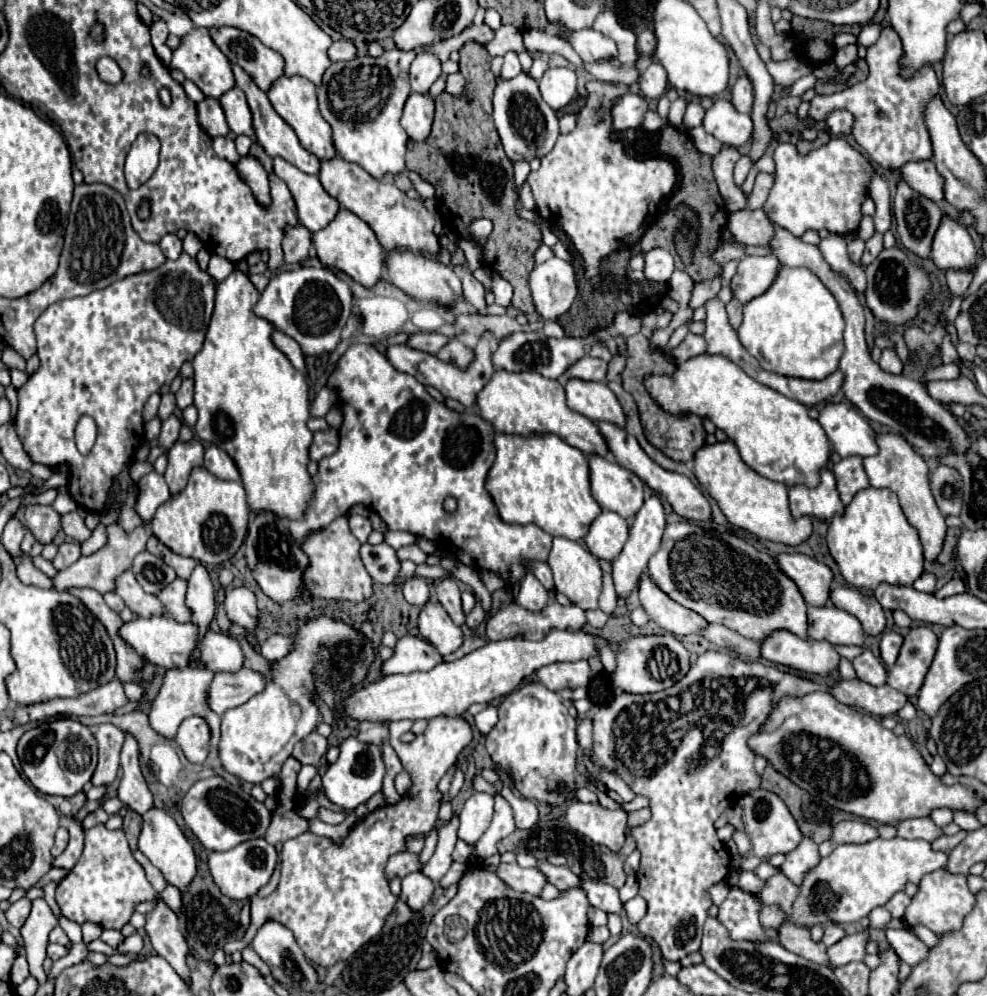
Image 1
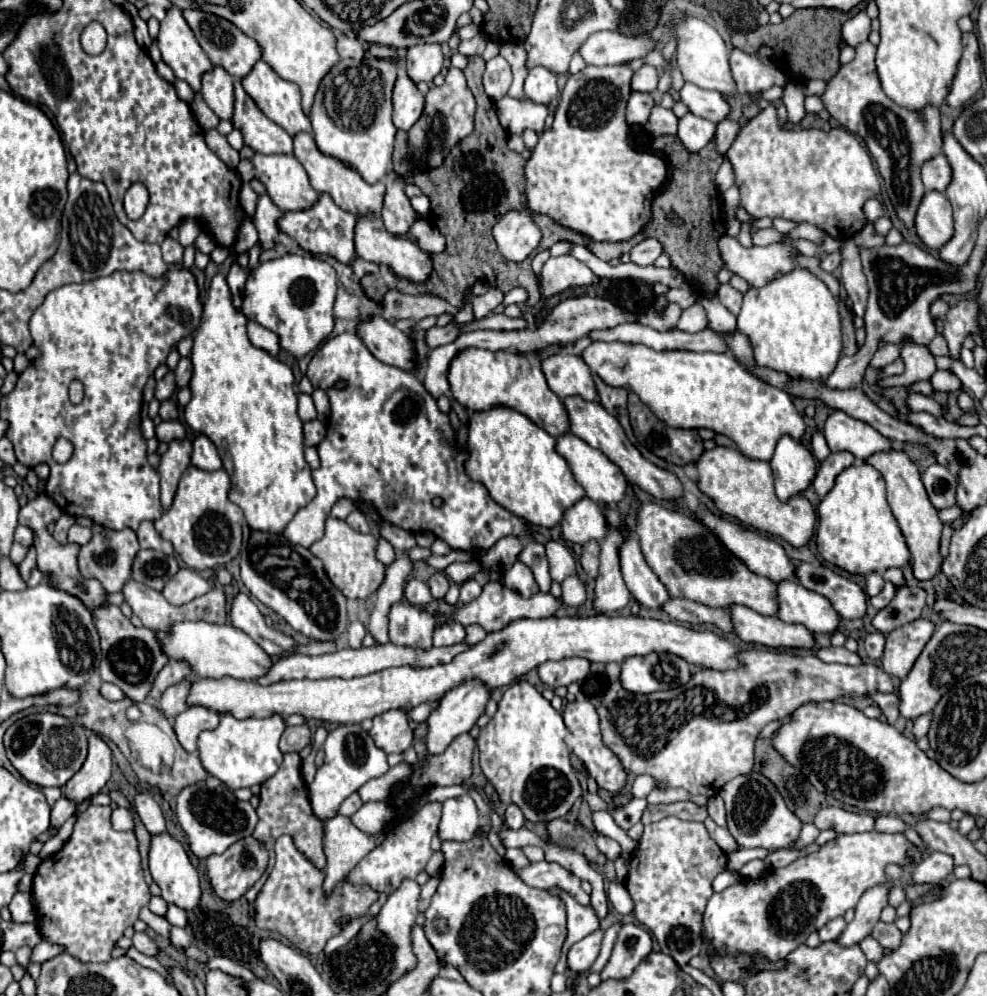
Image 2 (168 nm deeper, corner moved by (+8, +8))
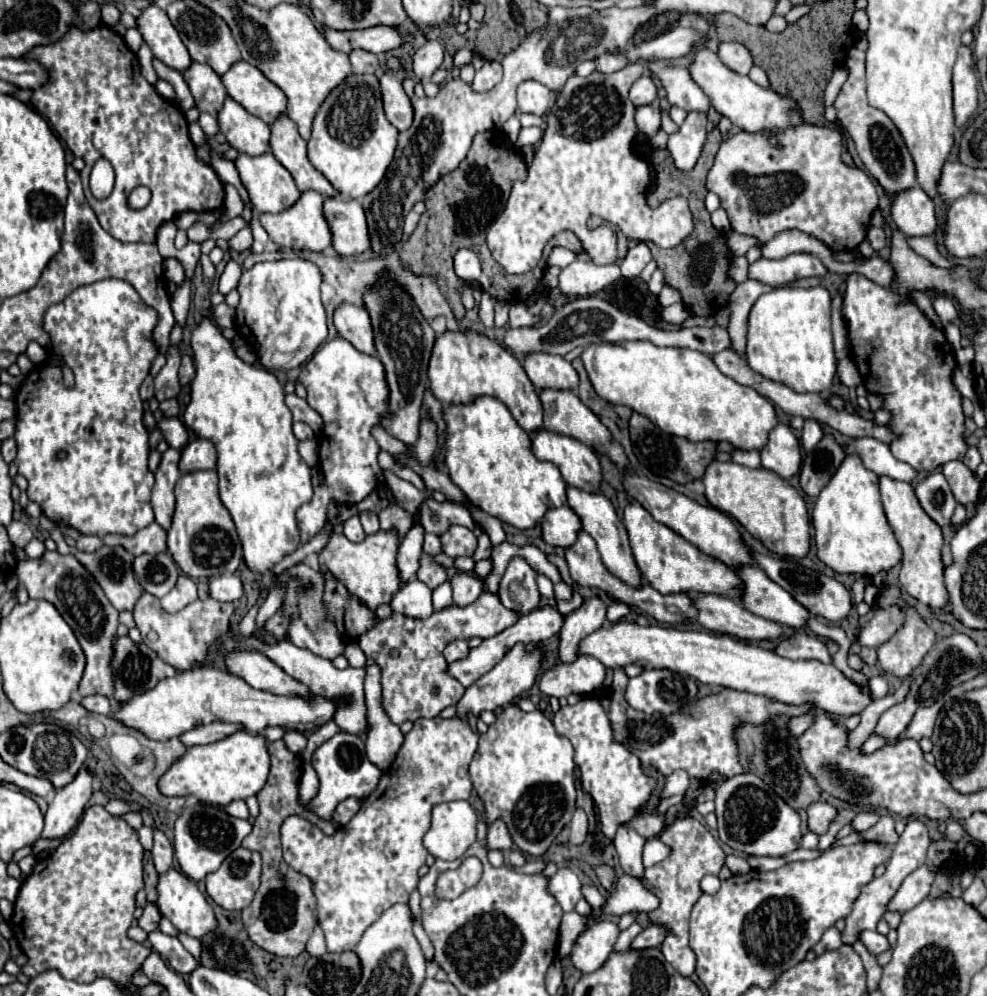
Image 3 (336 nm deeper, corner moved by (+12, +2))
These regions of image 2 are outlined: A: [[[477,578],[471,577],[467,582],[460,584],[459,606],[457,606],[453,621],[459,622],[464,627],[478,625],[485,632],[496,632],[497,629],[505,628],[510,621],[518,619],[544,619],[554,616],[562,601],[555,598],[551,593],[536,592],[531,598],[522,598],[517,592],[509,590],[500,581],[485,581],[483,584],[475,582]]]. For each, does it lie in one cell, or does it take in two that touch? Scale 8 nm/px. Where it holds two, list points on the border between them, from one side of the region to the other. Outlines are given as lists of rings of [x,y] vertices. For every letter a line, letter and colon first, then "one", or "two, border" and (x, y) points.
A: two, border (482, 584), (480, 593), (474, 599), (459, 605)

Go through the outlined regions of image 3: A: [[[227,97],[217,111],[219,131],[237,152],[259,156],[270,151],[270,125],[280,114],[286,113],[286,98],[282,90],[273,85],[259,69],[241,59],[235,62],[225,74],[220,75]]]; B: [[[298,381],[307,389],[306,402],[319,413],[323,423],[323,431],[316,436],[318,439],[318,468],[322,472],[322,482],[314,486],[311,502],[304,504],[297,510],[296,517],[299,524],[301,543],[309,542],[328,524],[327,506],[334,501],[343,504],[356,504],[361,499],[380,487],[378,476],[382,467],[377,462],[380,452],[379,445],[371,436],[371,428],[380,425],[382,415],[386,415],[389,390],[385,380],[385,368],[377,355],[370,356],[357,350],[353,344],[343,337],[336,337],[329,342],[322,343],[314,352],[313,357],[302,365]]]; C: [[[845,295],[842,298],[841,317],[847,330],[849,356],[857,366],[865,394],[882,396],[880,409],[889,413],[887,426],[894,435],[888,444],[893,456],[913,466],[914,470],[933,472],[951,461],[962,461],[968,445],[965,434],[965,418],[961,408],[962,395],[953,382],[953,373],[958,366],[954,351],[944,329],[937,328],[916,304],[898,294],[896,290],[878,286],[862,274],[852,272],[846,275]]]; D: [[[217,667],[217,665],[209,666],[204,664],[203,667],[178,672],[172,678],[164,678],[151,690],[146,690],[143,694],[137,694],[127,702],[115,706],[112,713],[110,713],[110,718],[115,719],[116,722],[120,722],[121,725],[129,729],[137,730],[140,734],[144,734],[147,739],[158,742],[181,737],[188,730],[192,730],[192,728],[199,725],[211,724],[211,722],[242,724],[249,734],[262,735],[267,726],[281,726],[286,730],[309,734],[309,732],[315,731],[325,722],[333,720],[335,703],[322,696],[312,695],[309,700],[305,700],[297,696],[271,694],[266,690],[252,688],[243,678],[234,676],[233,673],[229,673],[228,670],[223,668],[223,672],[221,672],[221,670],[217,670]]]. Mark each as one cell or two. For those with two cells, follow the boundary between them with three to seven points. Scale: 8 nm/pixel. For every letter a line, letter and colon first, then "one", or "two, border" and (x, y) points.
A: two, border (227, 97), (230, 96), (250, 113), (256, 115), (269, 125)
B: one
C: one
D: one

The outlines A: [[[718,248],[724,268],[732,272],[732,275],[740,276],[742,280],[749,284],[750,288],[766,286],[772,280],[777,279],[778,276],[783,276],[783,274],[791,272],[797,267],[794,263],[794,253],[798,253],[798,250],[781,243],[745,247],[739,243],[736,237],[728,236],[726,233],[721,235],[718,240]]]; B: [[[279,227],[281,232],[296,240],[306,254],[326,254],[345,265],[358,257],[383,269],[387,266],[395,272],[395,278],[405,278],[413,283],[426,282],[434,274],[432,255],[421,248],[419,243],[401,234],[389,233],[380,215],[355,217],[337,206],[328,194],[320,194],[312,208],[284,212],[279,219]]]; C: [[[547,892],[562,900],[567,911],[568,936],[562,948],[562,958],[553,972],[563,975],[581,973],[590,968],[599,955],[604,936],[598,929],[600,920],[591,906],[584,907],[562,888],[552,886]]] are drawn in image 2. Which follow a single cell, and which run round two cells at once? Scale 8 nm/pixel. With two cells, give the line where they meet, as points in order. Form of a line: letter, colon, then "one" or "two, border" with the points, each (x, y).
A: one
B: two, border (357, 217), (354, 232), (354, 247), (357, 256)
C: two, border (597, 929), (578, 939), (566, 951), (565, 965), (569, 972)

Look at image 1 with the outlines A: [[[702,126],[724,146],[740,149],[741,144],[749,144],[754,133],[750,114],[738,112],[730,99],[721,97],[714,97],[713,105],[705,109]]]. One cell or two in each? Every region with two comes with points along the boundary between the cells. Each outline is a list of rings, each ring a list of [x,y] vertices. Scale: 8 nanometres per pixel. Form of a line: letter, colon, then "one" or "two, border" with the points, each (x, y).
A: one

